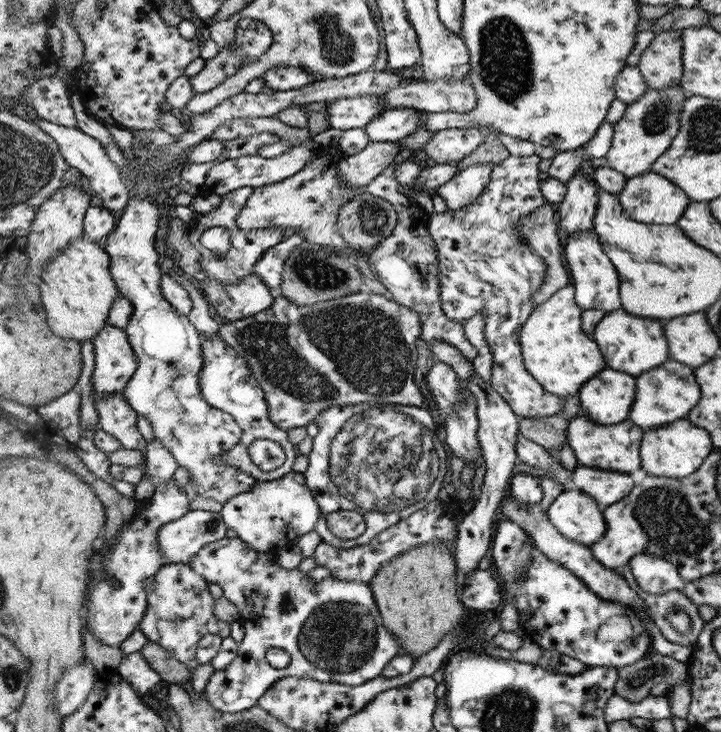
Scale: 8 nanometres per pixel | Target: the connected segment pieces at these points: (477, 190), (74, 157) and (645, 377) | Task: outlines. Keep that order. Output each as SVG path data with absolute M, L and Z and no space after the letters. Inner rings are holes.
M485 163L458 171L451 180L437 188L435 193L446 201L448 210L466 208L486 188L491 179L492 169L488 163Z
M40 117L34 122L41 126L48 134L55 137L67 157L67 161L83 172L86 182L91 184L91 188L100 196L106 208L114 210L112 212L118 215L124 213L125 208L131 201L131 190L128 190L128 186L126 186L126 182L122 178L122 167L110 160L110 156L108 156L108 152L102 145L102 142L98 138L86 134L79 127L70 128L69 126L62 126Z
M668 360L656 367L656 370L644 372L643 375L636 377L637 393L629 418L645 431L686 419L702 398L702 390L698 378L694 378L694 370L696 369L693 366Z

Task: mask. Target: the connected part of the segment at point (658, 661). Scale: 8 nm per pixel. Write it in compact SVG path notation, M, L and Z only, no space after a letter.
M652 652L643 659L627 667L617 667L619 679L615 684L615 694L637 703L643 701L655 684L668 683L672 688L679 680L688 678L687 663L670 656Z

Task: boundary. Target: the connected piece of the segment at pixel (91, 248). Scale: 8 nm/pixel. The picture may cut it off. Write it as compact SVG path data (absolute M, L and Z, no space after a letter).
M86 237L72 242L62 255L52 259L46 267L39 287L48 312L52 330L72 340L95 339L111 321L114 304L121 297L121 290L112 274L112 256L104 243L90 241Z

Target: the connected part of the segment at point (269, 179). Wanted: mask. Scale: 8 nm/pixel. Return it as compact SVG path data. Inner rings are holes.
M309 138L303 144L291 146L286 154L281 154L276 156L276 158L263 158L256 154L254 156L240 156L224 162L214 162L214 166L208 171L208 178L202 193L206 195L211 195L212 193L223 195L239 188L258 188L280 182L296 174L312 159L313 148L313 142Z

